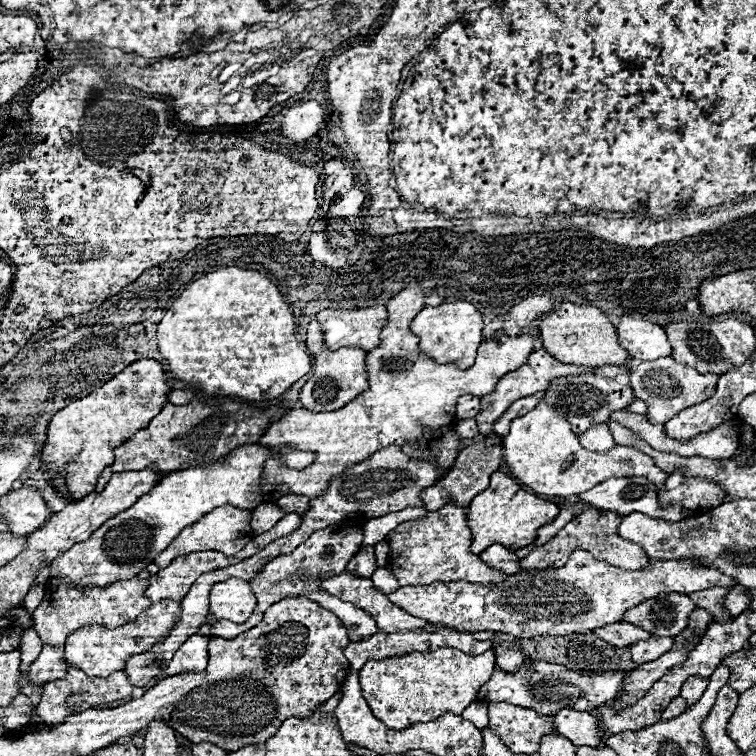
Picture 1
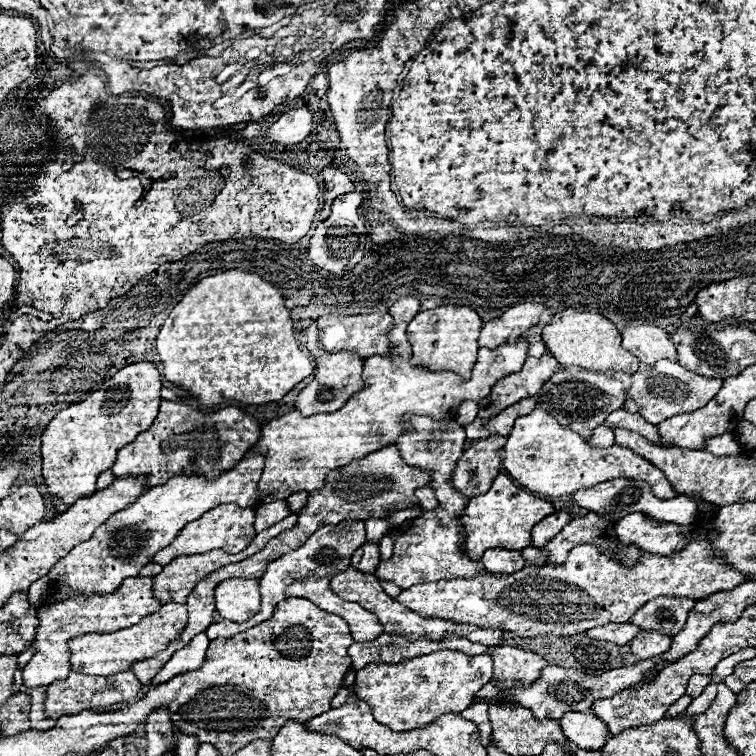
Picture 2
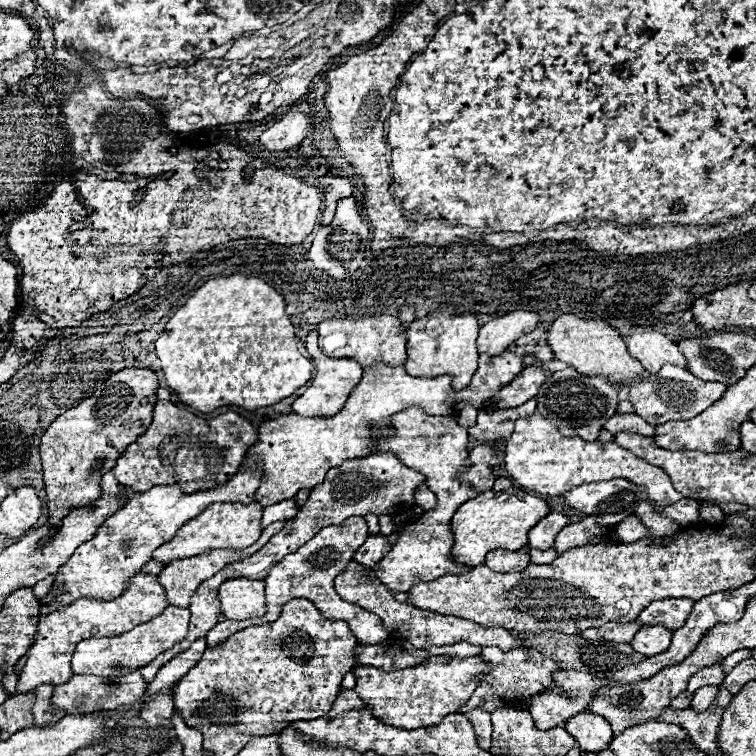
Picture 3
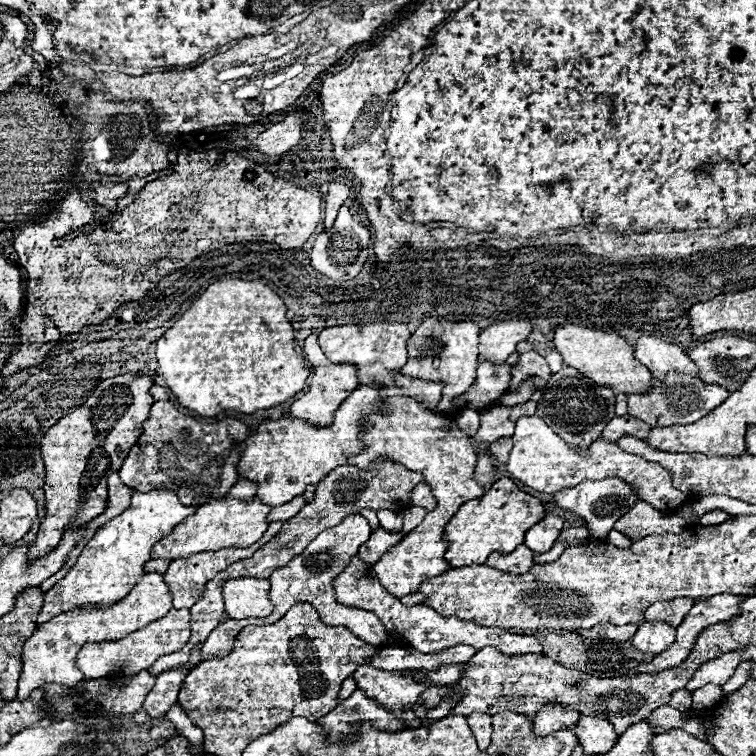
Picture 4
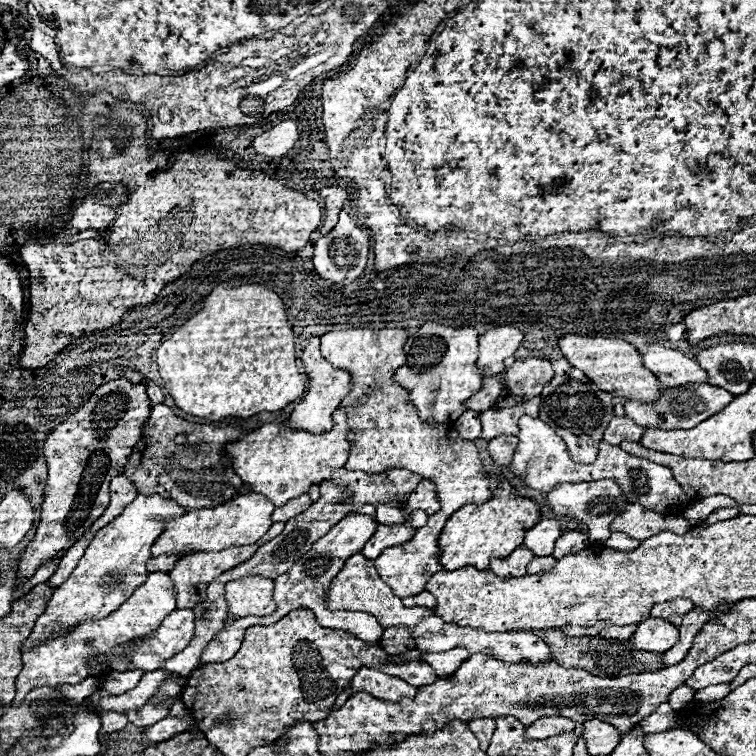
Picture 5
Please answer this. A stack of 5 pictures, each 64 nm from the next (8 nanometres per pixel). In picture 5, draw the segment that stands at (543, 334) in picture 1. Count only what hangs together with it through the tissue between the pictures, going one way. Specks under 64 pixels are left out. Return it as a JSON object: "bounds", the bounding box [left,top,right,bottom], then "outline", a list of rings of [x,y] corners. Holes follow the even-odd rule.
{"bounds":[558,332,664,402],"outline":[[[568,332],[558,340],[558,348],[566,356],[570,366],[580,368],[588,376],[588,380],[592,380],[604,392],[612,392],[628,400],[636,398],[642,402],[652,402],[660,398],[660,390],[664,390],[658,378],[650,370],[646,370],[638,350],[622,338],[586,336],[580,332]]]}

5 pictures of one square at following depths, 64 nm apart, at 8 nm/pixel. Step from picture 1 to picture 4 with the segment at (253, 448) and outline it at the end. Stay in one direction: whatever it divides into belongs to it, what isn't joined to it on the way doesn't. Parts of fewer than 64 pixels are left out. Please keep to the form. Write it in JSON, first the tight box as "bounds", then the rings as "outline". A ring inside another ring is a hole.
{"bounds":[38,476,256,624],"outline":[[[238,476],[238,482],[222,498],[242,498],[242,500],[250,500],[250,498],[254,498],[254,494],[256,494],[254,482],[248,480],[248,478],[244,478],[244,476]],[[150,490],[146,494],[134,492],[130,506],[96,530],[68,574],[44,594],[38,624],[84,604],[110,606],[122,600],[132,590],[134,582],[144,574],[142,566],[152,558],[150,552],[156,542],[170,534],[178,522],[194,514],[194,510],[198,510],[198,506],[184,506],[178,500],[176,490]]]}

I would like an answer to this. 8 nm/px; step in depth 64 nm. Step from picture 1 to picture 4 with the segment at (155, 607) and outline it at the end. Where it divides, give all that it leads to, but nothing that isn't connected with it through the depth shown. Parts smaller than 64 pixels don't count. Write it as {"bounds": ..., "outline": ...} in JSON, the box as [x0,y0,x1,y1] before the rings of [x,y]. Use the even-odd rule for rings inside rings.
{"bounds":[76,608,190,678],"outline":[[[172,608],[166,616],[156,622],[150,622],[142,630],[136,630],[120,640],[106,640],[106,642],[86,642],[82,650],[76,654],[76,666],[80,666],[86,678],[120,678],[130,676],[140,670],[148,670],[158,656],[170,654],[180,650],[190,638],[190,610]]]}

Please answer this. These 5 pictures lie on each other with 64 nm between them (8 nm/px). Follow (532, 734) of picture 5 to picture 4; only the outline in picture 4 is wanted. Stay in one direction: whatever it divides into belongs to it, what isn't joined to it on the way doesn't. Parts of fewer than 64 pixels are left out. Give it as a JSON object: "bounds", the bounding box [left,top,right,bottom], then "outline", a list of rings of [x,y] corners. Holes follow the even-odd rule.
{"bounds":[534,704,578,734],"outline":[[[562,704],[540,706],[534,714],[534,734],[550,734],[554,730],[568,730],[578,722],[578,710],[566,708]]]}

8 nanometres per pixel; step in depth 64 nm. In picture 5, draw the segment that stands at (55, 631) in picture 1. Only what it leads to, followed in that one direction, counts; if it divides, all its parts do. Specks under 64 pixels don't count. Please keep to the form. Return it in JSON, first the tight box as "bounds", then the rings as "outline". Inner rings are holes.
{"bounds":[12,572,176,706],"outline":[[[166,572],[148,574],[146,582],[138,586],[136,592],[106,618],[84,620],[72,630],[60,632],[52,638],[44,638],[38,646],[24,652],[24,668],[16,678],[16,698],[12,700],[12,706],[20,706],[24,702],[24,696],[40,686],[80,684],[90,676],[86,668],[86,658],[90,658],[92,654],[106,654],[118,644],[126,644],[134,638],[148,636],[154,628],[158,628],[158,622],[162,622],[162,618],[166,618],[166,614],[170,614],[172,610],[176,610],[176,590],[170,576]]]}

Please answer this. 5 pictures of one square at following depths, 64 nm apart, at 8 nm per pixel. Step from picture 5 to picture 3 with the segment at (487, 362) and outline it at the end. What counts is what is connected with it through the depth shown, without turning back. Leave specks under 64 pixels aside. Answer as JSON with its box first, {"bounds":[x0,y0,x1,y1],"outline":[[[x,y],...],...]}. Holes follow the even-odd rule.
{"bounds":[478,310,540,354],"outline":[[[512,310],[502,318],[496,318],[480,328],[478,350],[486,354],[502,354],[518,338],[532,332],[538,326],[540,314],[534,310]]]}

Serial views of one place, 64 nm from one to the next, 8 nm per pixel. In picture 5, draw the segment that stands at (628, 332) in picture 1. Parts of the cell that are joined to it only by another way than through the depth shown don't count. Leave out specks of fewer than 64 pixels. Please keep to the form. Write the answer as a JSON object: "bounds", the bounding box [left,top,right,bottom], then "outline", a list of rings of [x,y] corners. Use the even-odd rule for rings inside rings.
{"bounds":[640,342,706,386],"outline":[[[660,342],[646,344],[646,352],[640,354],[644,366],[656,374],[664,386],[680,386],[688,382],[706,382],[706,372],[696,360],[676,348],[666,348]]]}

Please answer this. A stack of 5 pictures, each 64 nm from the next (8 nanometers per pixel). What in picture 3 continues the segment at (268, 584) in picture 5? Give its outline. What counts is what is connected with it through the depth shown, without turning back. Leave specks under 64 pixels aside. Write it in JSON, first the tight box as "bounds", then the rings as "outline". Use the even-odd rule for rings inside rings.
{"bounds":[218,578,264,620],"outline":[[[232,578],[218,588],[220,610],[228,620],[246,620],[262,616],[264,604],[264,580]]]}

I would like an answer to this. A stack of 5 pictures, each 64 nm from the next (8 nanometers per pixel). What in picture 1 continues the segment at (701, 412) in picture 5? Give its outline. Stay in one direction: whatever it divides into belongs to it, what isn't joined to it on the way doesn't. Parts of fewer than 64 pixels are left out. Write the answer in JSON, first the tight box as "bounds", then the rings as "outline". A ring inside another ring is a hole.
{"bounds":[630,356,718,422],"outline":[[[666,356],[652,362],[640,362],[630,372],[630,386],[634,388],[636,398],[648,402],[648,418],[650,422],[666,422],[666,418],[674,418],[674,414],[680,414],[682,410],[704,402],[714,394],[718,384],[718,374],[700,374],[690,366],[680,364],[678,360]]]}

